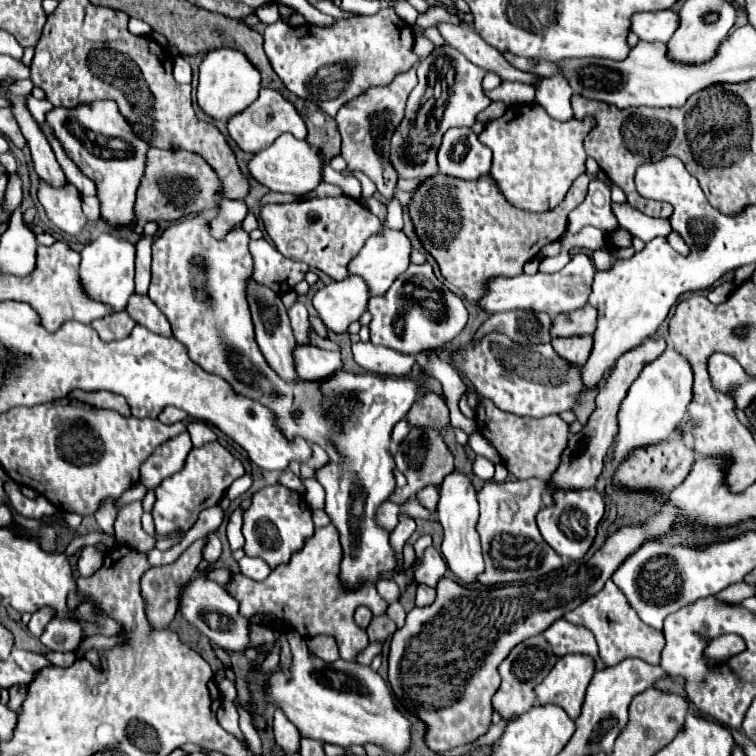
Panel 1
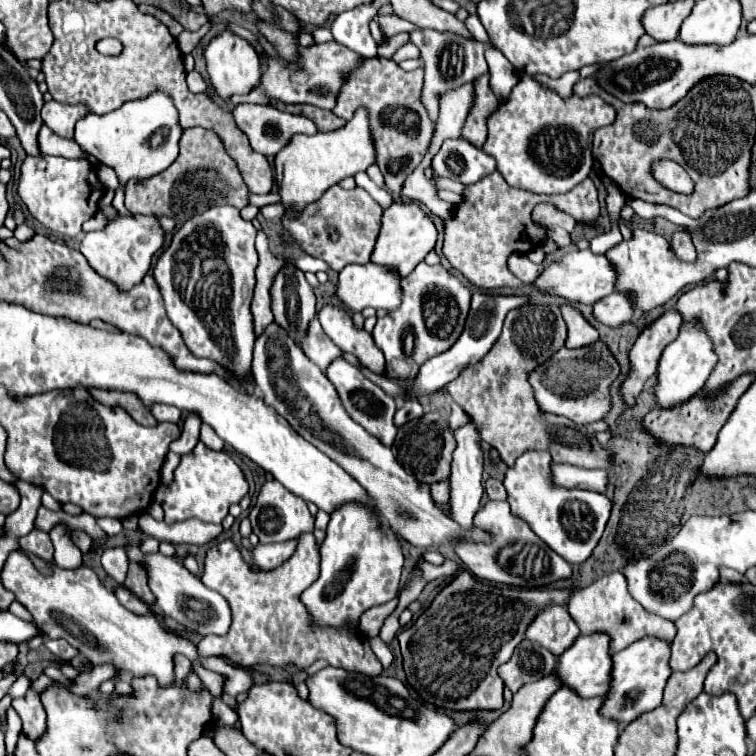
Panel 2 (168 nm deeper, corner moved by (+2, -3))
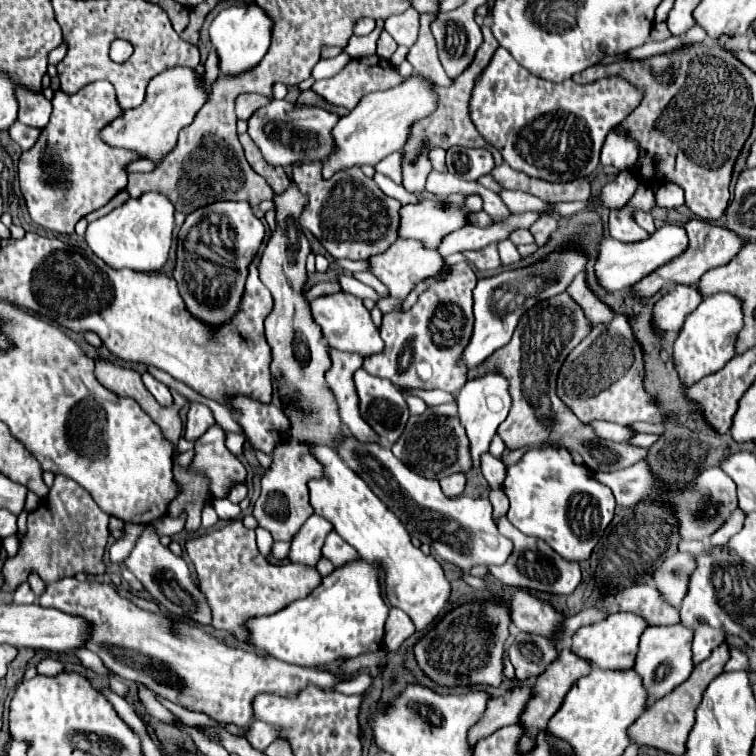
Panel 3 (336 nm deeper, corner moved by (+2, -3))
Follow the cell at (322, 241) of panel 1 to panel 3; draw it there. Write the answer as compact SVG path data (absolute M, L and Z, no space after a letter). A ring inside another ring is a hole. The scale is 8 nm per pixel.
M295 163L292 180L297 185L309 185L309 205L299 219L301 227L311 231L331 257L363 261L383 253L397 241L401 203L383 195L373 179L365 177L359 167L339 171L325 181L321 179L319 163Z

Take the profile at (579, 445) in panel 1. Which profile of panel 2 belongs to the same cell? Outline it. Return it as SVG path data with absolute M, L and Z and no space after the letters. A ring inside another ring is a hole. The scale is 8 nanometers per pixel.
M667 309L659 319L643 327L633 349L629 351L631 373L621 387L621 395L629 407L635 403L635 397L641 393L643 383L651 375L655 375L661 353L671 341L677 339L681 323L683 323L681 313L677 309Z

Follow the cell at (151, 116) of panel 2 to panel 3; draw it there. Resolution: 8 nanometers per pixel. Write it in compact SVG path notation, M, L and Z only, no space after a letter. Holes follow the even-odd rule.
M199 65L195 73L185 67L175 67L151 79L141 107L123 111L119 119L113 119L107 127L103 127L103 131L99 131L99 137L103 139L103 143L107 143L109 147L123 147L123 149L135 151L141 159L159 163L175 147L179 131L191 125L193 117L207 101L205 89L203 85L197 83L195 75L203 77L203 65Z

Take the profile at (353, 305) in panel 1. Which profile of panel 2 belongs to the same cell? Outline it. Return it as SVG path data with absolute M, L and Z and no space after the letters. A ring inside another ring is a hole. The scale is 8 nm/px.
M373 261L365 263L365 265L357 265L351 263L341 271L341 281L339 281L339 289L337 289L337 297L339 301L349 307L353 313L361 311L365 307L375 307L375 309L397 309L401 305L401 281L403 277L399 275L397 269L389 269L383 265L377 265Z

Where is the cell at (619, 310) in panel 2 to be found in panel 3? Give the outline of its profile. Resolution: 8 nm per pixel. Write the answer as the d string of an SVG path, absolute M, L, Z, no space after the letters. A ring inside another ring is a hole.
M693 217L691 221L685 223L685 231L687 231L687 237L689 237L687 251L683 251L683 255L671 259L671 263L665 263L665 267L657 267L651 275L647 275L639 283L635 283L629 289L629 295L633 299L645 301L645 299L657 295L663 287L675 287L679 283L699 283L703 273L707 273L709 269L715 269L715 267L721 267L721 265L729 263L737 255L741 245L743 245L743 239L737 237L735 233L727 231L721 225L715 225L715 223L697 219L697 217Z

